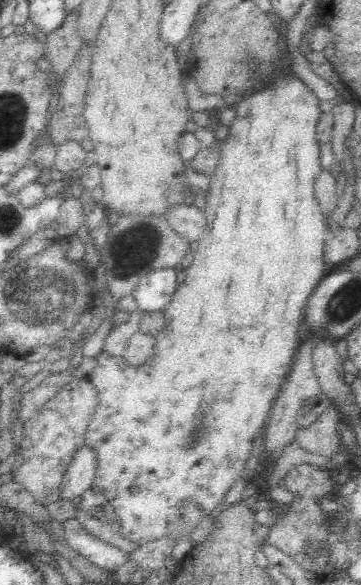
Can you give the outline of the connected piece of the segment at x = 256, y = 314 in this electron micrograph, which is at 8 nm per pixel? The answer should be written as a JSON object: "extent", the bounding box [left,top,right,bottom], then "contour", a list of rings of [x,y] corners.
{"extent":[83,66,331,547],"contour":[[[289,66],[289,71],[279,74],[264,88],[261,88],[256,92],[251,92],[250,94],[245,95],[245,97],[238,98],[232,107],[237,119],[233,121],[233,127],[230,127],[229,134],[227,135],[225,142],[220,147],[221,152],[219,163],[217,164],[215,171],[210,175],[209,191],[208,196],[206,197],[206,208],[204,209],[204,214],[207,220],[206,230],[201,236],[200,241],[193,246],[192,264],[184,271],[185,279],[183,279],[183,283],[177,286],[173,299],[169,301],[169,303],[161,310],[166,317],[165,327],[163,327],[163,329],[161,329],[161,331],[155,335],[156,345],[153,356],[144,365],[137,367],[130,367],[124,359],[115,359],[113,356],[108,355],[104,351],[95,357],[97,360],[97,365],[94,367],[94,370],[89,377],[89,381],[93,385],[93,388],[97,391],[97,407],[95,407],[95,411],[91,413],[91,421],[89,421],[89,425],[87,425],[87,429],[85,429],[85,435],[83,435],[83,445],[91,446],[96,454],[97,468],[95,468],[93,486],[101,489],[101,494],[103,494],[105,499],[109,501],[109,505],[115,509],[115,515],[117,515],[116,530],[119,535],[142,547],[146,543],[157,541],[164,537],[171,538],[175,540],[175,543],[177,543],[183,536],[189,536],[192,530],[200,525],[203,519],[212,516],[211,513],[213,513],[213,510],[225,499],[225,494],[231,489],[231,487],[233,487],[233,485],[235,485],[237,480],[240,479],[246,463],[250,462],[252,441],[259,435],[259,433],[263,433],[263,429],[265,428],[266,421],[268,419],[267,415],[269,415],[270,409],[272,408],[274,401],[277,399],[282,389],[282,385],[287,378],[288,371],[294,363],[295,355],[299,347],[299,324],[304,319],[304,309],[307,305],[309,296],[317,287],[317,284],[324,278],[325,274],[331,269],[326,265],[325,260],[323,260],[323,245],[328,240],[327,233],[325,231],[325,214],[315,199],[313,189],[315,178],[321,173],[322,170],[321,166],[319,165],[320,148],[317,144],[317,139],[315,138],[316,125],[321,115],[321,110],[319,110],[320,101],[315,98],[315,95],[313,92],[311,92],[309,87],[306,86],[301,79],[297,78],[290,68],[291,66]]]}

